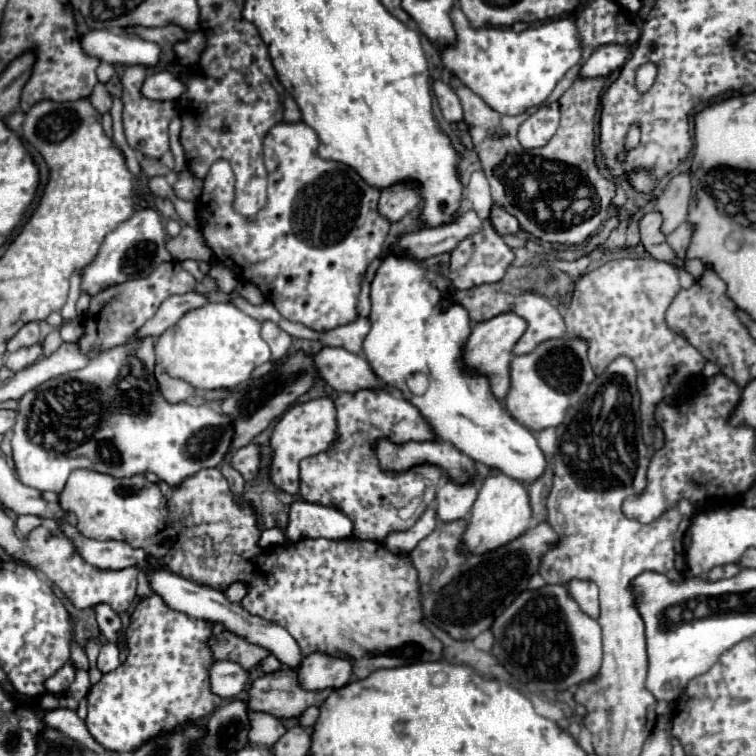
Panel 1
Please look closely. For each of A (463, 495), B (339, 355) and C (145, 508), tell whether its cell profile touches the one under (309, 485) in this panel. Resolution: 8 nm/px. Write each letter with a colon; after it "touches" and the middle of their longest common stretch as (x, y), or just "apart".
A: touches (435, 490)
B: touches (360, 389)
C: touches (366, 539)

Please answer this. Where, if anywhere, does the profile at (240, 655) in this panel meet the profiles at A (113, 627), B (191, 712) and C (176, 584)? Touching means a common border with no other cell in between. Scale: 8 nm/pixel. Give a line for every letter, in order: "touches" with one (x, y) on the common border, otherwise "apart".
A: apart
B: touches (211, 647)
C: touches (248, 640)

